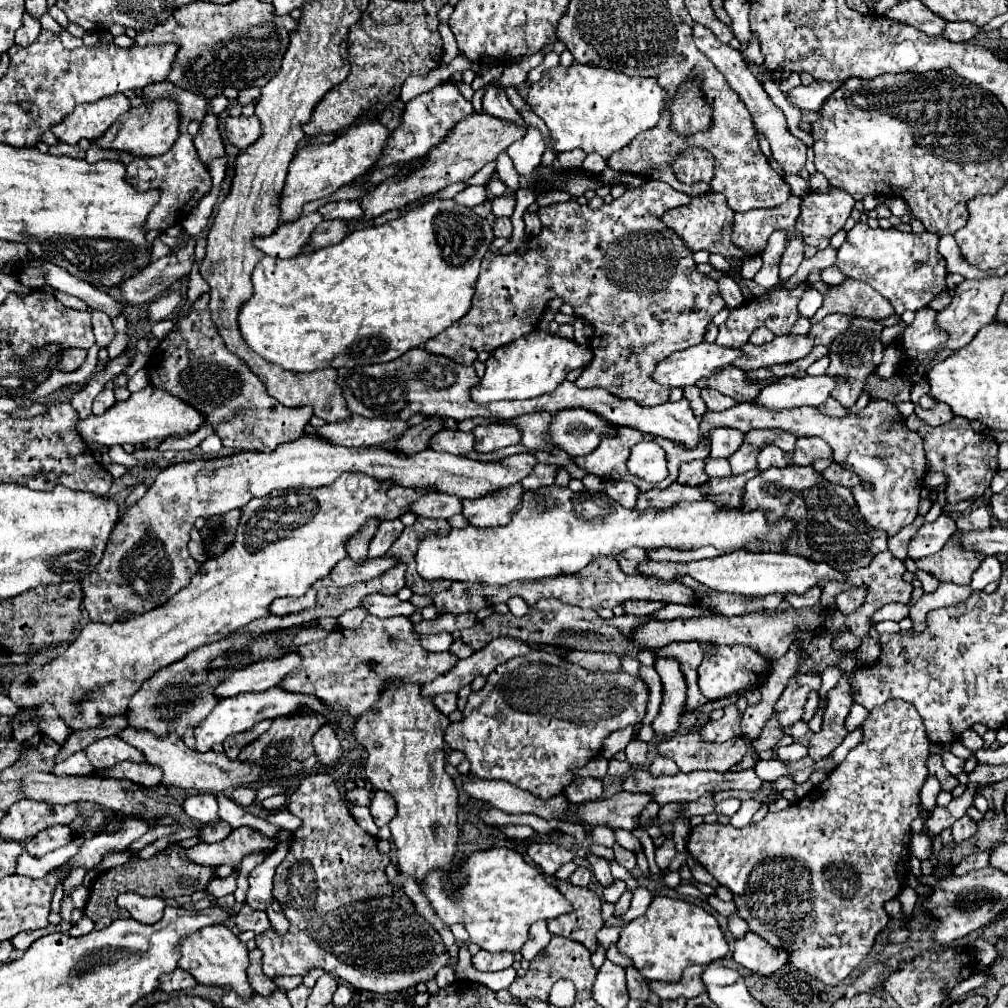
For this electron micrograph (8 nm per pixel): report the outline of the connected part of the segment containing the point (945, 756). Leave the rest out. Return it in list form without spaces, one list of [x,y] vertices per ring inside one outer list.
[[[942,750],[942,752],[940,752],[940,756],[942,756],[942,762],[944,762],[944,766],[948,768],[948,772],[950,772],[950,774],[958,776],[958,774],[962,774],[962,772],[964,772],[964,760],[956,758],[950,750]]]

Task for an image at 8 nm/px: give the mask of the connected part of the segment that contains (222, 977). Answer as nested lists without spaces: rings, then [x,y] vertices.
[[[214,924],[214,926],[204,926],[188,936],[184,936],[178,942],[178,968],[190,972],[200,984],[208,984],[208,986],[224,986],[230,984],[234,992],[238,992],[240,996],[252,996],[254,990],[250,990],[248,978],[246,978],[246,968],[248,968],[248,948],[244,942],[240,942],[230,928],[222,926],[222,924]]]

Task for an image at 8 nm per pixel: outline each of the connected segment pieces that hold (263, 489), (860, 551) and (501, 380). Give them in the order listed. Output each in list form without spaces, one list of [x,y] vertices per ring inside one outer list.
[[[306,436],[286,442],[286,446],[278,446],[278,450],[270,454],[234,454],[216,460],[170,464],[156,476],[146,496],[130,506],[116,524],[102,560],[82,580],[82,604],[86,606],[92,622],[104,624],[116,622],[124,612],[144,614],[162,606],[178,590],[188,586],[190,578],[200,568],[186,548],[194,520],[242,508],[250,502],[250,498],[262,498],[272,490],[286,490],[300,484],[306,488],[318,488],[332,484],[342,472],[362,472],[376,480],[394,478],[404,488],[426,488],[458,498],[480,498],[482,494],[520,482],[526,474],[530,474],[534,464],[536,458],[532,454],[516,454],[498,462],[478,462],[456,454],[422,450],[406,458],[404,454],[394,454],[394,450],[380,446],[326,446],[326,442]]]
[[[790,464],[786,468],[768,468],[746,482],[740,510],[766,510],[768,524],[782,518],[794,520],[794,530],[784,542],[750,542],[742,550],[748,552],[788,552],[814,562],[826,562],[840,572],[868,566],[878,552],[888,550],[888,534],[872,528],[858,510],[852,492],[844,486],[828,484],[812,466]]]
[[[534,330],[506,346],[500,346],[486,360],[486,372],[480,382],[470,390],[470,398],[476,404],[488,404],[494,400],[528,400],[540,394],[556,390],[566,374],[574,368],[584,368],[592,362],[592,350],[578,346],[572,340],[556,334],[544,334]]]

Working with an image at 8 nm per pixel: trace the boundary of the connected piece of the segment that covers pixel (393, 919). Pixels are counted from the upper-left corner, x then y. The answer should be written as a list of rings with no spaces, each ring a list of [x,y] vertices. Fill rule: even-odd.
[[[330,774],[306,776],[290,796],[288,810],[302,818],[304,824],[294,834],[288,856],[276,868],[272,894],[290,920],[290,928],[286,934],[278,934],[270,928],[254,938],[264,954],[262,966],[268,978],[304,976],[312,968],[322,968],[358,990],[386,994],[426,982],[428,978],[434,978],[442,966],[448,966],[450,956],[440,934],[416,912],[412,900],[400,888],[388,884],[384,870],[390,864],[390,858],[380,854],[376,838],[368,836],[356,824]]]

